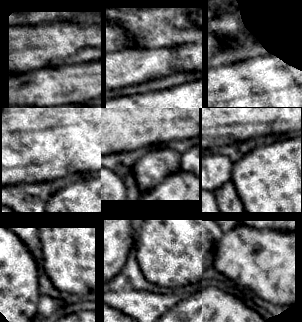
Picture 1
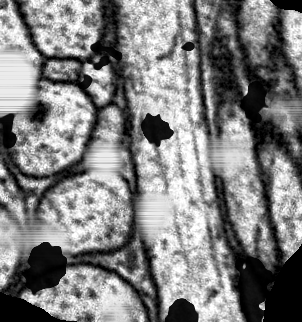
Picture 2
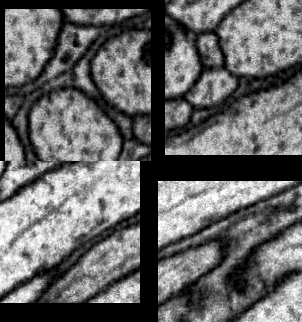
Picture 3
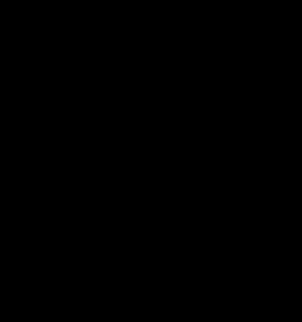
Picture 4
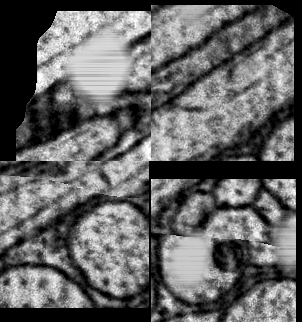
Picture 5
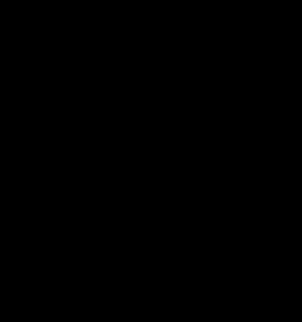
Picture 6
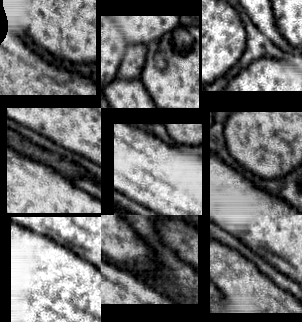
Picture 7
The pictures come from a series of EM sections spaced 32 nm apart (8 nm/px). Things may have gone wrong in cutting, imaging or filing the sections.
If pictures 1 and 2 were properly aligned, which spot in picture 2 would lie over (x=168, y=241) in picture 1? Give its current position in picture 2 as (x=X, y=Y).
(x=52, y=141)

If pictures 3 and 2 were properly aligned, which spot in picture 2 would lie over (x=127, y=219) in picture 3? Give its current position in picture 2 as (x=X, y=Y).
(x=217, y=184)

